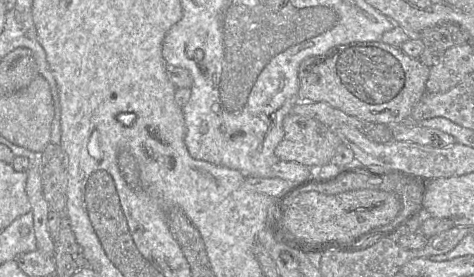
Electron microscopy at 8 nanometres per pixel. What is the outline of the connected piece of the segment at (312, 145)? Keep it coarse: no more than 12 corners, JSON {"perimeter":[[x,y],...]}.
{"perimeter":[[290,113],[278,160],[317,169],[342,144],[332,129]]}

